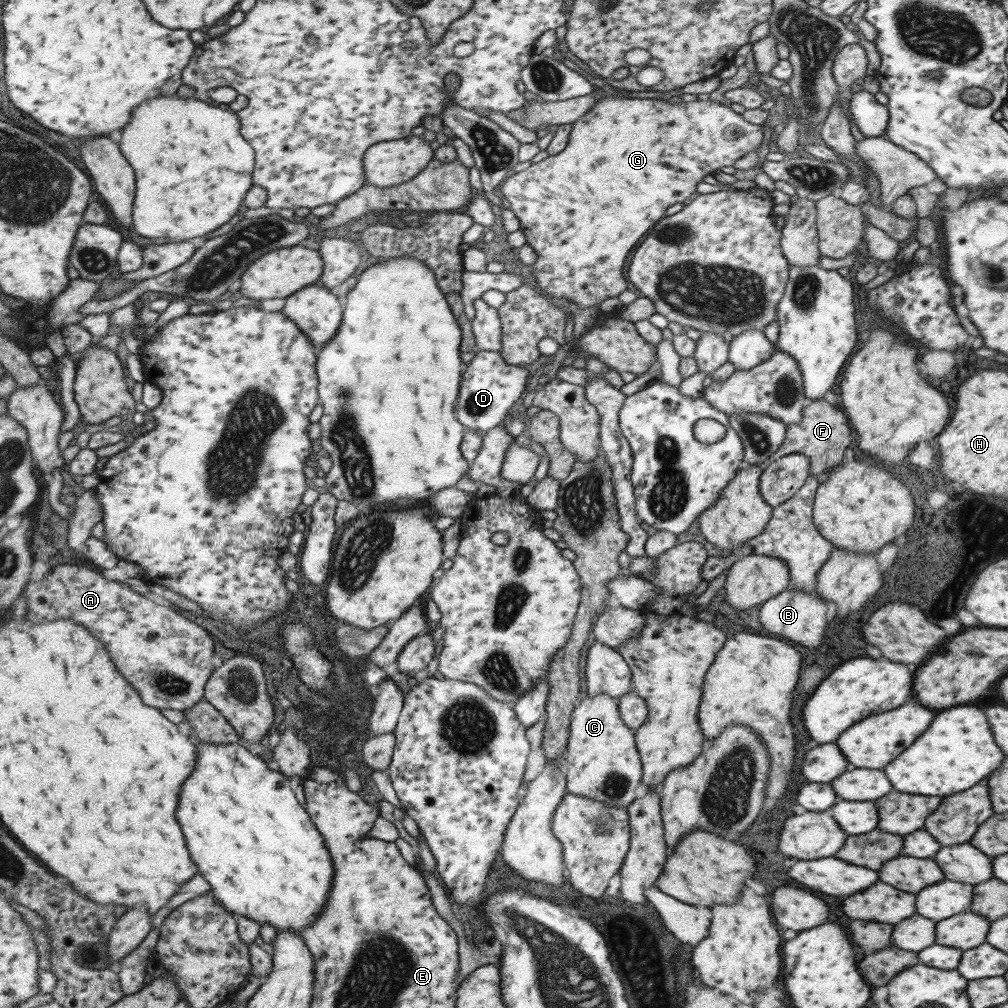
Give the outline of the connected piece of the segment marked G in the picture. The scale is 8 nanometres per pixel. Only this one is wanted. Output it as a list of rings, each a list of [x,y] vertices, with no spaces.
[[[599,96],[591,108],[583,116],[572,122],[571,131],[565,148],[553,156],[547,156],[542,161],[530,164],[524,170],[513,173],[503,180],[499,190],[503,198],[509,202],[509,209],[519,221],[519,227],[525,236],[527,243],[536,253],[537,258],[531,267],[533,278],[540,290],[544,290],[547,296],[557,300],[570,300],[577,304],[578,308],[597,308],[598,304],[612,296],[627,290],[627,282],[623,278],[623,262],[629,254],[629,250],[637,244],[637,240],[653,227],[663,217],[665,209],[673,204],[683,202],[685,198],[694,193],[696,184],[703,182],[703,176],[712,174],[723,166],[733,166],[733,162],[741,158],[749,151],[754,151],[763,139],[763,128],[756,124],[749,124],[743,120],[742,114],[737,114],[728,106],[720,102],[707,101],[682,101],[679,104],[670,104],[665,100],[654,100],[649,98],[623,98],[623,96]]]

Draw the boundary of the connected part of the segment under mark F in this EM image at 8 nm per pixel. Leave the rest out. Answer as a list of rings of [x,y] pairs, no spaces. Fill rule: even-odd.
[[[822,398],[813,399],[803,408],[799,423],[789,423],[786,426],[782,444],[768,460],[772,462],[787,454],[802,454],[809,462],[809,476],[816,478],[816,474],[827,473],[833,465],[840,463],[843,452],[849,447],[851,440],[851,428],[845,412],[837,409],[835,405],[828,404]]]

